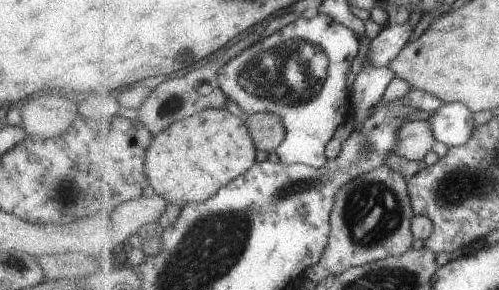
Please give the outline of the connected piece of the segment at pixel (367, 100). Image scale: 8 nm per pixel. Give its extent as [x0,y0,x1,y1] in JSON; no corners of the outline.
[351,55,396,111]

